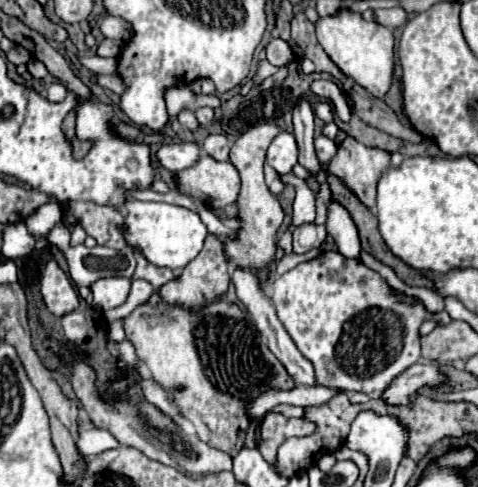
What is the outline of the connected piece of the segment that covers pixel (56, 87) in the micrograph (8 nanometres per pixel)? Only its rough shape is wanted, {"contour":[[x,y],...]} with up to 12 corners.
{"contour":[[61,83],[47,89],[47,99],[53,103],[67,97],[67,89]]}

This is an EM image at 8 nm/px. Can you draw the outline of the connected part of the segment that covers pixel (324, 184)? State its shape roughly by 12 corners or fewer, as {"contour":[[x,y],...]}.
{"contour":[[322,168],[317,180],[320,189],[316,195],[317,225],[325,224],[327,204],[332,194]]}

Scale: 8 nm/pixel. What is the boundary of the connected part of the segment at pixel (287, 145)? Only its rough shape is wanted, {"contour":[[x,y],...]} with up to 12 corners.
{"contour":[[281,131],[267,149],[267,165],[279,175],[297,165],[297,143]]}

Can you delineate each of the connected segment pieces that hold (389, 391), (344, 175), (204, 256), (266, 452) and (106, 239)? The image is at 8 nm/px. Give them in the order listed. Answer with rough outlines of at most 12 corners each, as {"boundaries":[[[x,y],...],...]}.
{"boundaries":[[[435,361],[415,363],[387,385],[387,405],[411,405],[421,389],[451,381]],[[353,137],[339,145],[329,173],[367,209],[391,163],[387,151]],[[209,233],[199,255],[159,289],[187,309],[223,297],[229,267]],[[281,413],[261,421],[257,447],[275,467],[279,445],[289,437],[311,435],[315,423]],[[69,201],[77,221],[99,245],[123,249],[119,209]]]}

